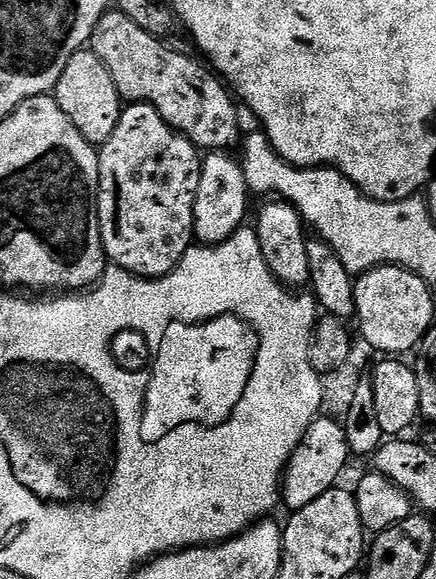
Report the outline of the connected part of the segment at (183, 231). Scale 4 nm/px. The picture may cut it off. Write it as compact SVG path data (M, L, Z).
M132 102L121 111L114 134L99 145L98 155L100 189L96 195L96 213L100 219L105 257L115 267L146 280L170 274L194 244L194 198L200 181L201 149L191 144L181 132L175 132L153 104Z

